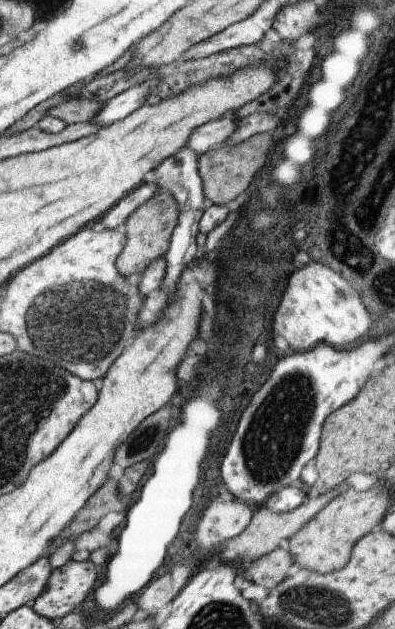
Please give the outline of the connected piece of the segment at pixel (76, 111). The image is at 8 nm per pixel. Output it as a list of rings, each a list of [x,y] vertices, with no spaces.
[[[78,97],[66,100],[55,107],[50,107],[45,111],[45,115],[58,118],[66,125],[86,123],[87,120],[91,120],[101,110],[101,106],[103,106],[103,103]]]

